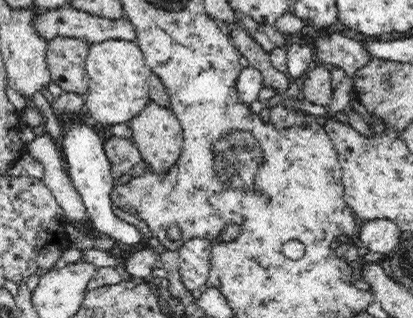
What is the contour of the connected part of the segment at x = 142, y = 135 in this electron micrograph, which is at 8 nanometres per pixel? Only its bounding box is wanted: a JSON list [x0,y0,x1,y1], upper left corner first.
[129,101,183,175]

